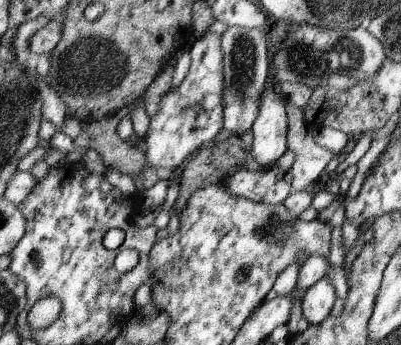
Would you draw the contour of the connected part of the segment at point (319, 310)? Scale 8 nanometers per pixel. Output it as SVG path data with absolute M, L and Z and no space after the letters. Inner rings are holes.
M323 277L304 292L303 316L313 326L319 325L324 319L327 319L336 299L335 289L328 280L329 278Z

